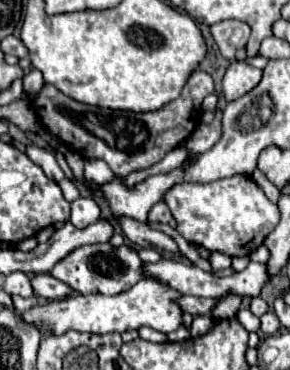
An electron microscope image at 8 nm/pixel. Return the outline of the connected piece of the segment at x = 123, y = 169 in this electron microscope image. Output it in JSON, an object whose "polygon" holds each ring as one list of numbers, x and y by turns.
{"polygon":[[194,71,176,101,150,113,130,113,112,109,104,111,100,107,78,103,48,83,36,95,32,105,42,125,56,139,60,139,64,145,70,145,70,149,82,155,84,159,104,159,116,175,124,177,132,171,146,169,152,163,158,163,168,151,172,151,180,141,190,135,190,131,196,129,202,99,208,93,214,93,212,77,204,71]]}

